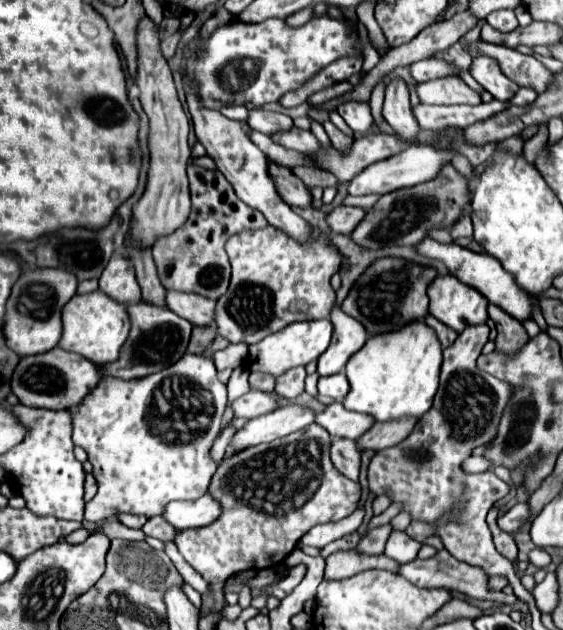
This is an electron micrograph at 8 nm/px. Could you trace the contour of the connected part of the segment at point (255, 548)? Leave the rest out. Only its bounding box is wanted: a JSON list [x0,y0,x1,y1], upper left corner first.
[175,424,361,584]

